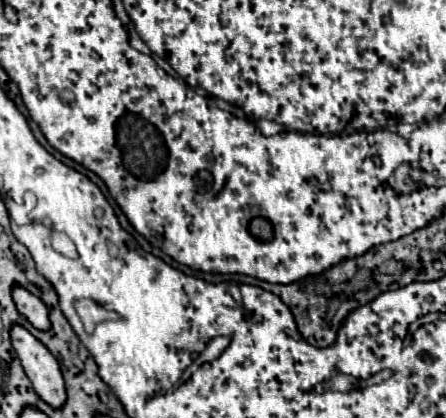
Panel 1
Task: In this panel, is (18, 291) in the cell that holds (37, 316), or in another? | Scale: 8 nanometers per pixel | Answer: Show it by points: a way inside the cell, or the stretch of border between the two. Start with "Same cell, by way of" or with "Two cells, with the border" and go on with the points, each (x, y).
Same cell, by way of (30, 307)

